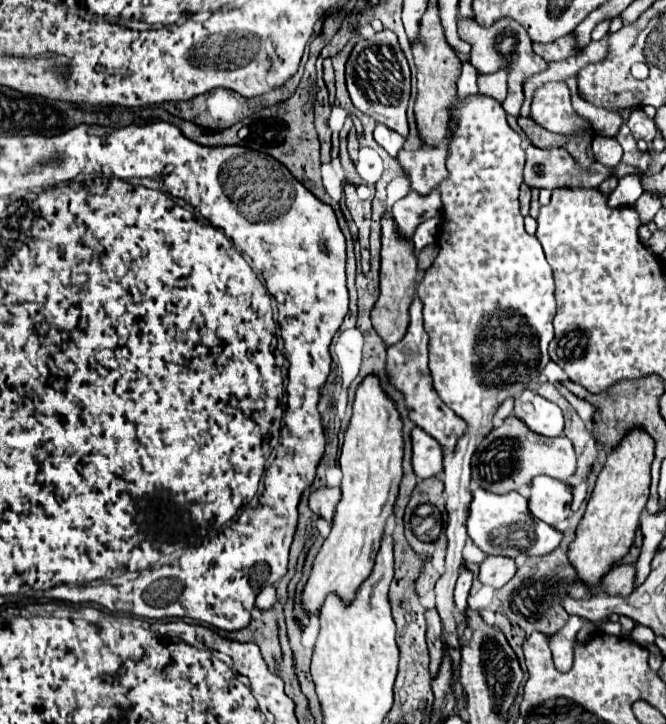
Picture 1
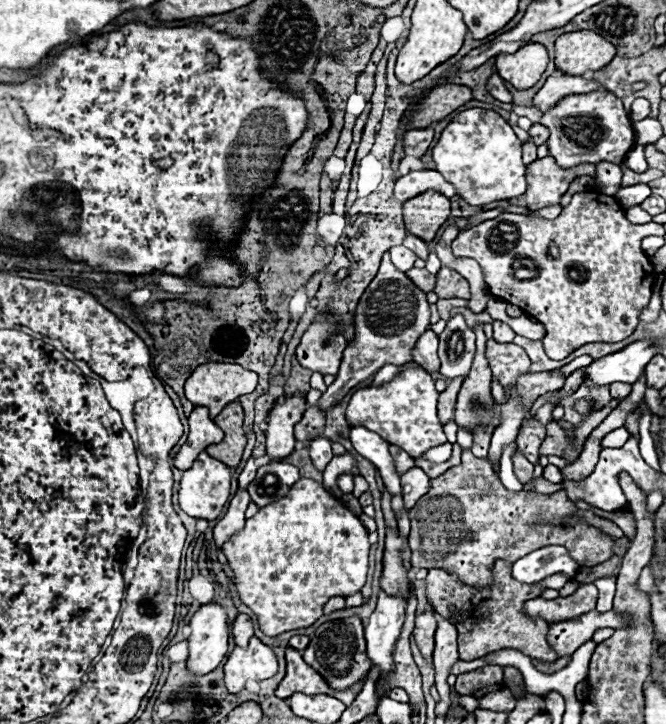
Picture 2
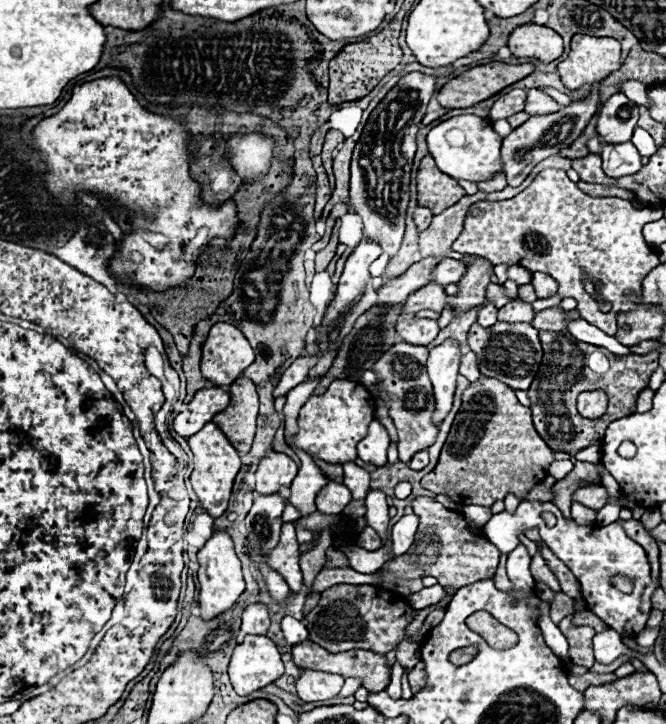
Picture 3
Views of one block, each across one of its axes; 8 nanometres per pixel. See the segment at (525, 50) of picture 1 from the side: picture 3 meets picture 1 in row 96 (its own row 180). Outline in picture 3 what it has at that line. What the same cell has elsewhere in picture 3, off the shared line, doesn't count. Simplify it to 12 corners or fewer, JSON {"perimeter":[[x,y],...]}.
{"perimeter":[[600,82],[502,142],[508,186],[570,146],[596,114]]}

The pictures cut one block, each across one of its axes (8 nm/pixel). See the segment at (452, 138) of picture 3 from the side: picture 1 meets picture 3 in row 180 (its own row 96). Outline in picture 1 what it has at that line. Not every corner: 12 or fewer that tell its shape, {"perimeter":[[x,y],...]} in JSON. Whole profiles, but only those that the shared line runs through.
{"perimeter":[[456,100],[418,296],[442,402],[486,436],[548,364],[554,280],[500,102]]}

